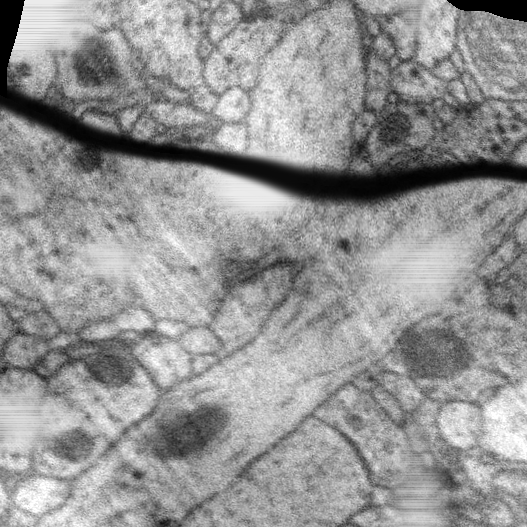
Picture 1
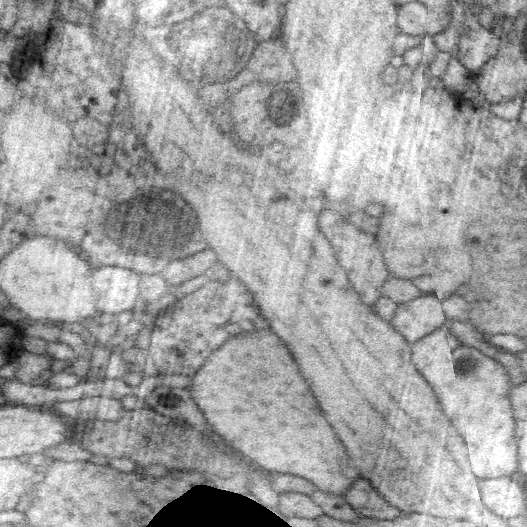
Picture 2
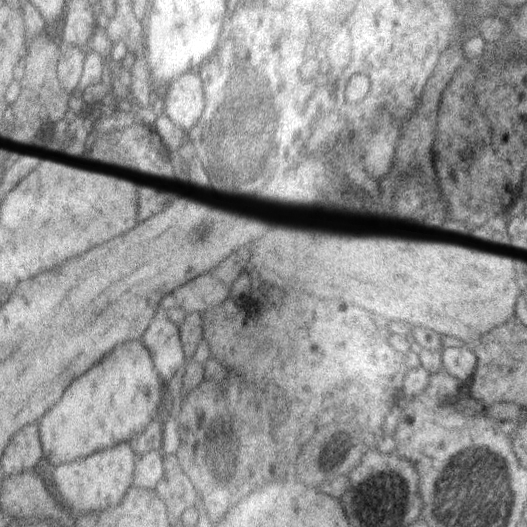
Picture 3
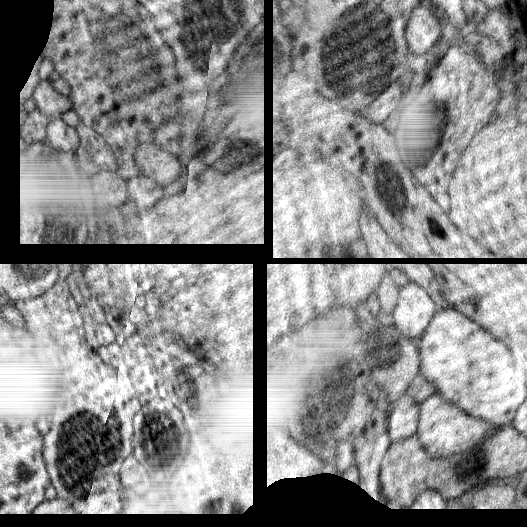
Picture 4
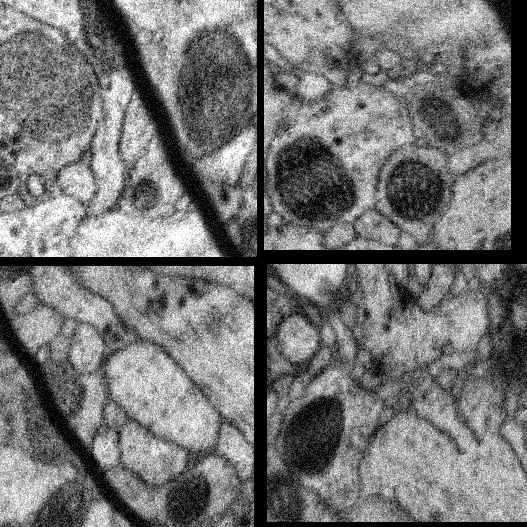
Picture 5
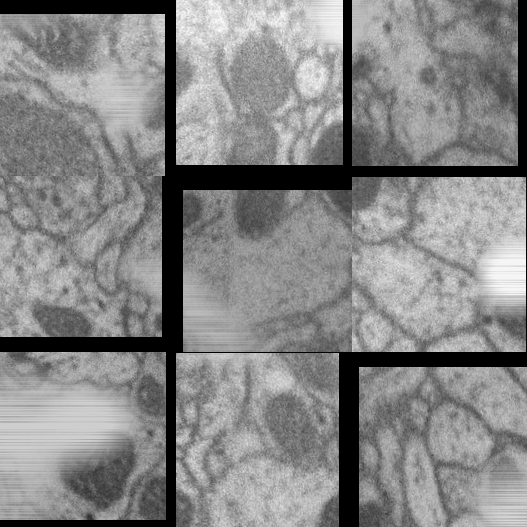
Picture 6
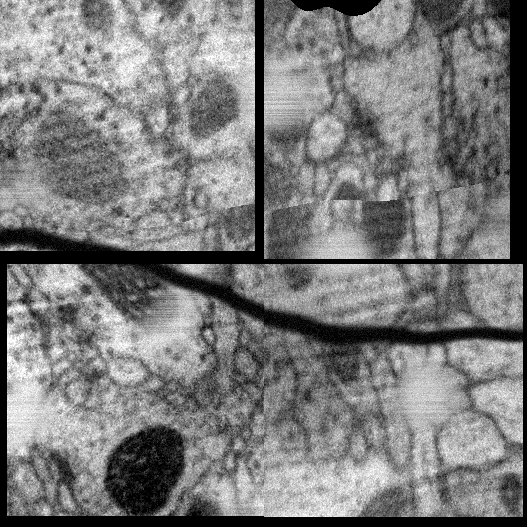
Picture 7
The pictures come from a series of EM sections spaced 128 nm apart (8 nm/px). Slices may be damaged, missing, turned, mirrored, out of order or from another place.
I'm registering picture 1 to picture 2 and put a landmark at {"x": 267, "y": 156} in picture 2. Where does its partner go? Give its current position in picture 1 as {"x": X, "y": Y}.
{"x": 351, "y": 218}

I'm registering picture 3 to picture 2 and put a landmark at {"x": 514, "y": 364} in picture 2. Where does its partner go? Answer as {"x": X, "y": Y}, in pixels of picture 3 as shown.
{"x": 151, "y": 450}

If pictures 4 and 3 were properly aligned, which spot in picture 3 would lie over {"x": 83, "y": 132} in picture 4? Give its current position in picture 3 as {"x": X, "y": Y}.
{"x": 502, "y": 222}

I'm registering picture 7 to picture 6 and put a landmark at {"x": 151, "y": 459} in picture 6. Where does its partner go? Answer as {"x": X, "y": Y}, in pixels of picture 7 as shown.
{"x": 194, "y": 464}

